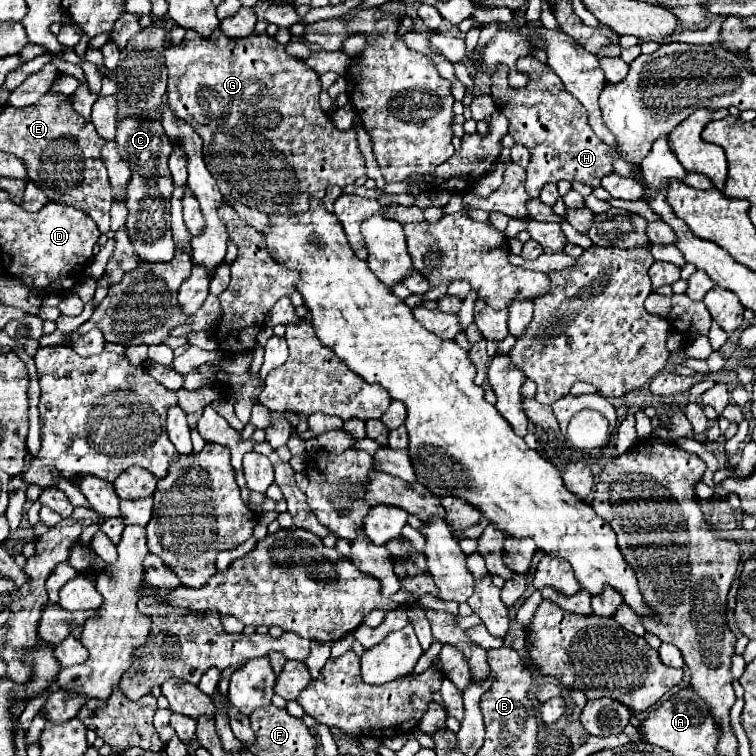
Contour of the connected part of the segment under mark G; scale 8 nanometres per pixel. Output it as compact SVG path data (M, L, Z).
M218 29L208 39L202 39L196 33L194 35L188 33L188 37L180 45L166 47L164 57L166 57L166 69L168 69L168 93L166 93L168 105L178 113L178 117L184 117L184 121L190 121L190 125L194 125L196 133L202 137L204 149L206 149L206 167L210 169L212 177L218 181L218 189L222 191L224 201L242 201L242 203L256 207L258 211L264 211L264 213L300 213L300 211L308 209L310 197L322 199L328 185L346 187L346 185L352 185L358 177L366 175L364 157L358 149L354 129L348 129L348 131L336 129L332 119L328 115L324 115L324 111L318 103L318 95L322 91L322 87L318 83L318 73L314 69L310 69L304 61L288 55L284 45L278 45L274 41L274 37L270 37L268 33L250 33L248 37L242 37L242 39L224 37Z

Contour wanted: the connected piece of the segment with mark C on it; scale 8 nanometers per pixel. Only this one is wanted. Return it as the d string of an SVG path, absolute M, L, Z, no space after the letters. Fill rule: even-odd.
M124 117L118 119L116 127L116 145L122 159L128 163L132 171L132 181L126 197L128 207L128 233L134 241L134 249L138 257L144 261L170 261L174 257L176 247L172 241L170 229L170 197L174 191L172 177L168 171L168 157L172 153L170 141L166 141L166 133L158 119L140 119L140 117Z

